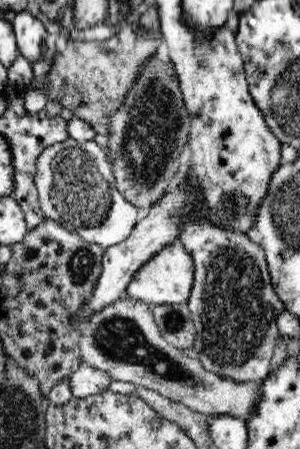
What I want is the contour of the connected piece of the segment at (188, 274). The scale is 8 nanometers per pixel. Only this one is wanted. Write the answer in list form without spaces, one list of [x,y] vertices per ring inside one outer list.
[[[180,241],[152,256],[147,264],[133,277],[126,292],[133,299],[152,305],[187,304],[194,283],[195,267],[192,255]]]

